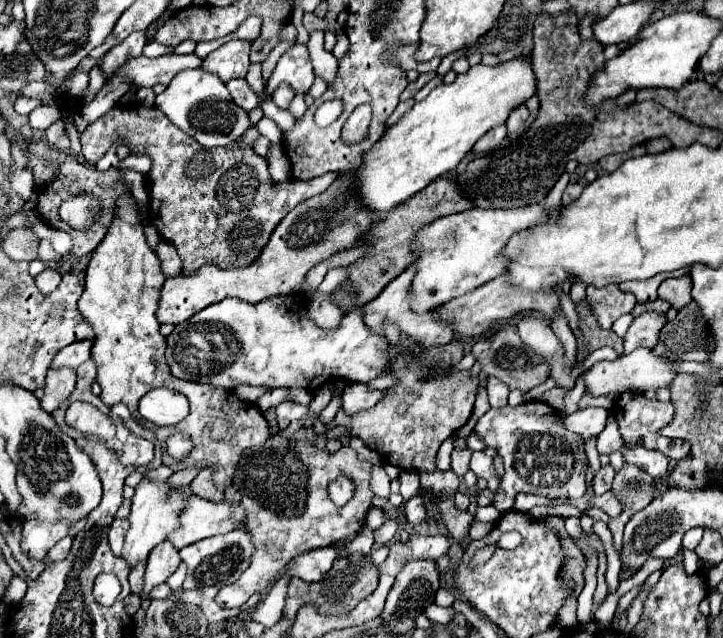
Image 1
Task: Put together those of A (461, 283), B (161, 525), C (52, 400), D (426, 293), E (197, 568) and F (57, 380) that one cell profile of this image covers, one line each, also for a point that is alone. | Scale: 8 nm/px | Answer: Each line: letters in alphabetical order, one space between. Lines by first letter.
A D
B
C F
E

